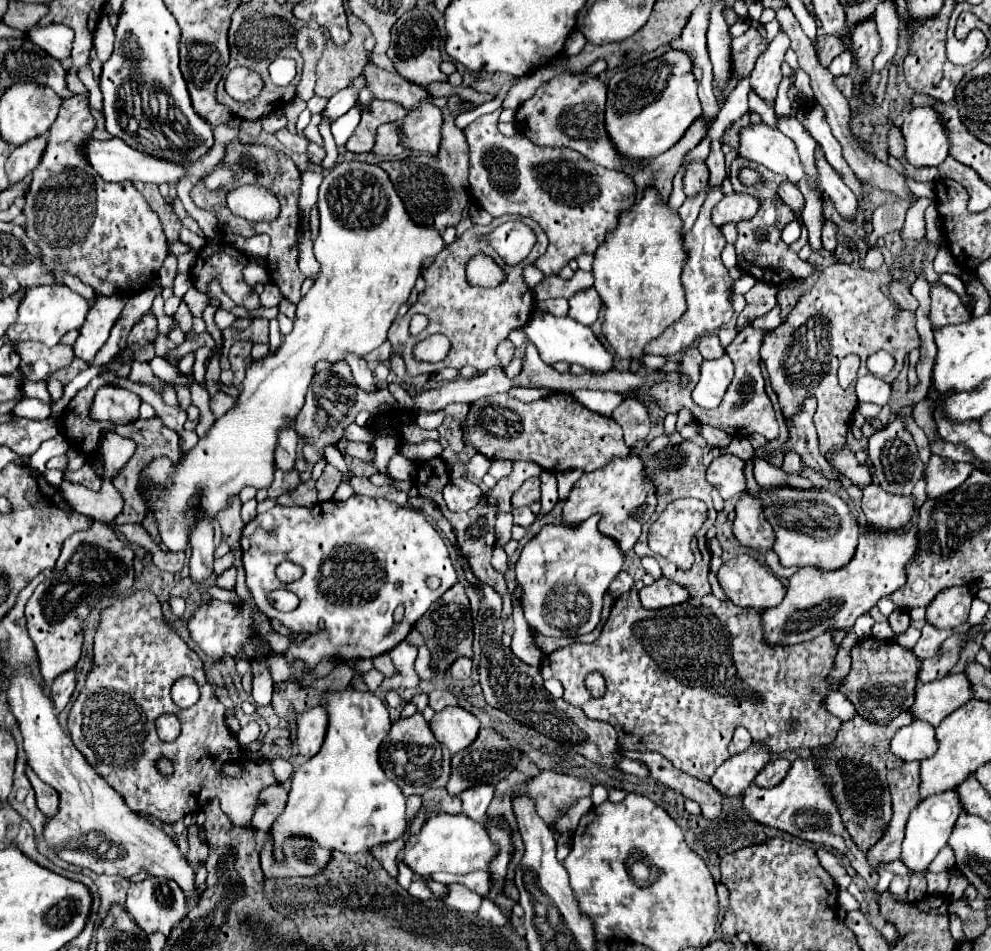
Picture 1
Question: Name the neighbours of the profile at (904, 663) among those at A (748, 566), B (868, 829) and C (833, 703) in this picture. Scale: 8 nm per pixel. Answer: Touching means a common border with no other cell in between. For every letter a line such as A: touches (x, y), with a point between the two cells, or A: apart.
A: apart
B: touches (895, 716)
C: touches (848, 700)

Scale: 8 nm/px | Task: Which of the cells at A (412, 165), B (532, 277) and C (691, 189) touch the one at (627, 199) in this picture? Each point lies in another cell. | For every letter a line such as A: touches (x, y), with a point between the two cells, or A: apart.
A: touches (468, 168)
B: touches (540, 269)
C: apart

